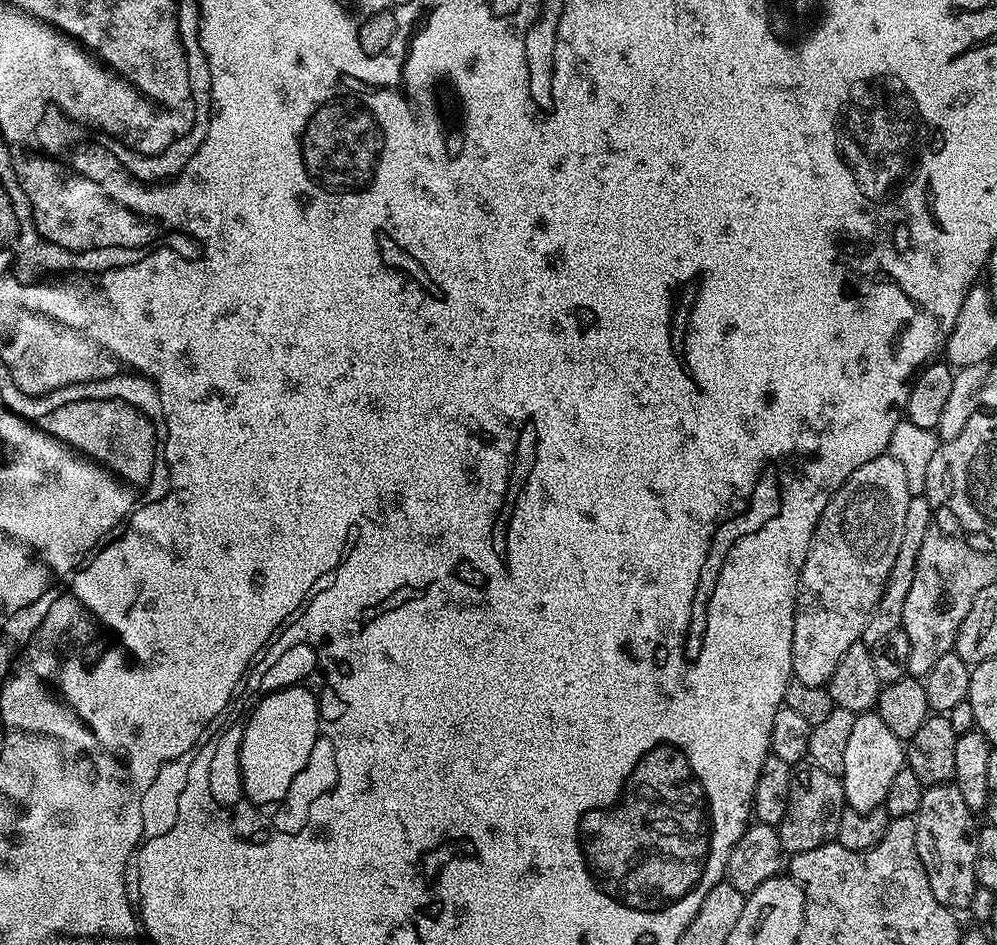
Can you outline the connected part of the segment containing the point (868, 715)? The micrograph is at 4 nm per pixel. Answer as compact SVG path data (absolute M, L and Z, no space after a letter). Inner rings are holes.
M875 711L859 713L854 722L854 731L850 733L850 743L846 745L846 766L844 767L844 798L847 807L859 812L869 812L881 807L890 790L890 781L898 775L898 770L905 767L906 748L902 741L882 722Z

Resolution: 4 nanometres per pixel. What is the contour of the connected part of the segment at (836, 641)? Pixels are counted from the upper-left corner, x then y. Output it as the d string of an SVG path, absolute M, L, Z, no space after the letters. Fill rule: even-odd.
M885 454L866 462L862 466L858 466L858 470L854 470L854 474L850 474L848 481L830 498L826 510L822 510L822 518L818 518L818 526L810 538L810 550L806 554L806 562L800 571L800 587L796 594L796 613L794 614L792 675L795 679L801 680L806 686L825 687L829 678L834 674L838 662L842 662L842 654L846 654L846 650L850 650L850 646L861 643L860 635L862 630L866 630L866 622L870 622L870 614L874 610L874 606L878 606L878 602L882 598L884 587L890 578L890 570L894 570L894 558L898 558L898 546L902 546L902 534L906 530L906 506L910 506L912 498L912 494L907 490L906 472L903 470L901 463L889 454Z

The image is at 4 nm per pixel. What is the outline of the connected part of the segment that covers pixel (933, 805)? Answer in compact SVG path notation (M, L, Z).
M949 782L929 784L925 787L922 802L914 819L918 858L922 858L926 878L930 878L930 890L934 890L934 898L938 898L938 902L942 902L942 906L947 908L967 909L978 887L976 883L977 817L966 806L966 802L962 802L962 794L958 794L955 783Z

